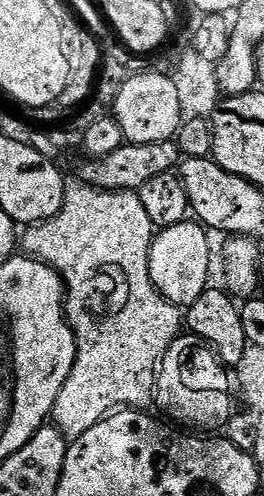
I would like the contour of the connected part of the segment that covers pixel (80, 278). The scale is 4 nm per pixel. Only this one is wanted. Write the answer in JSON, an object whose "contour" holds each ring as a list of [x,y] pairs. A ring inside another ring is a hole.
{"contour":[[[70,183],[58,214],[39,225],[29,226],[21,234],[21,252],[54,268],[66,286],[66,319],[78,350],[76,363],[54,404],[52,421],[68,439],[92,431],[96,423],[119,407],[146,407],[155,400],[159,364],[184,325],[183,310],[164,299],[150,278],[150,242],[155,233],[152,219],[148,219],[148,211],[144,211],[137,192],[113,193]]]}

